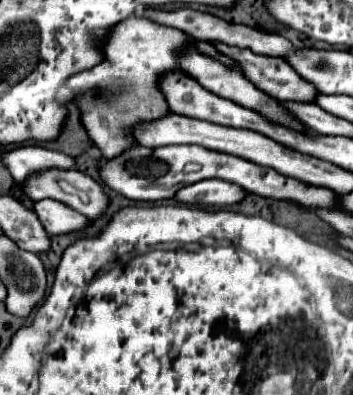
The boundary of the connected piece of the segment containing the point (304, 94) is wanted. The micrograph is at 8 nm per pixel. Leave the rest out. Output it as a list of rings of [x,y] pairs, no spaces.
[[[210,41],[210,45],[214,45],[218,49],[218,53],[226,53],[226,57],[230,57],[232,61],[238,63],[242,75],[252,81],[260,91],[268,93],[270,97],[276,97],[280,101],[314,101],[314,97],[318,95],[318,91],[314,89],[314,85],[310,85],[308,81],[304,81],[284,59],[280,57],[262,57],[252,53],[250,49],[234,49],[232,45],[222,45],[218,41]]]

